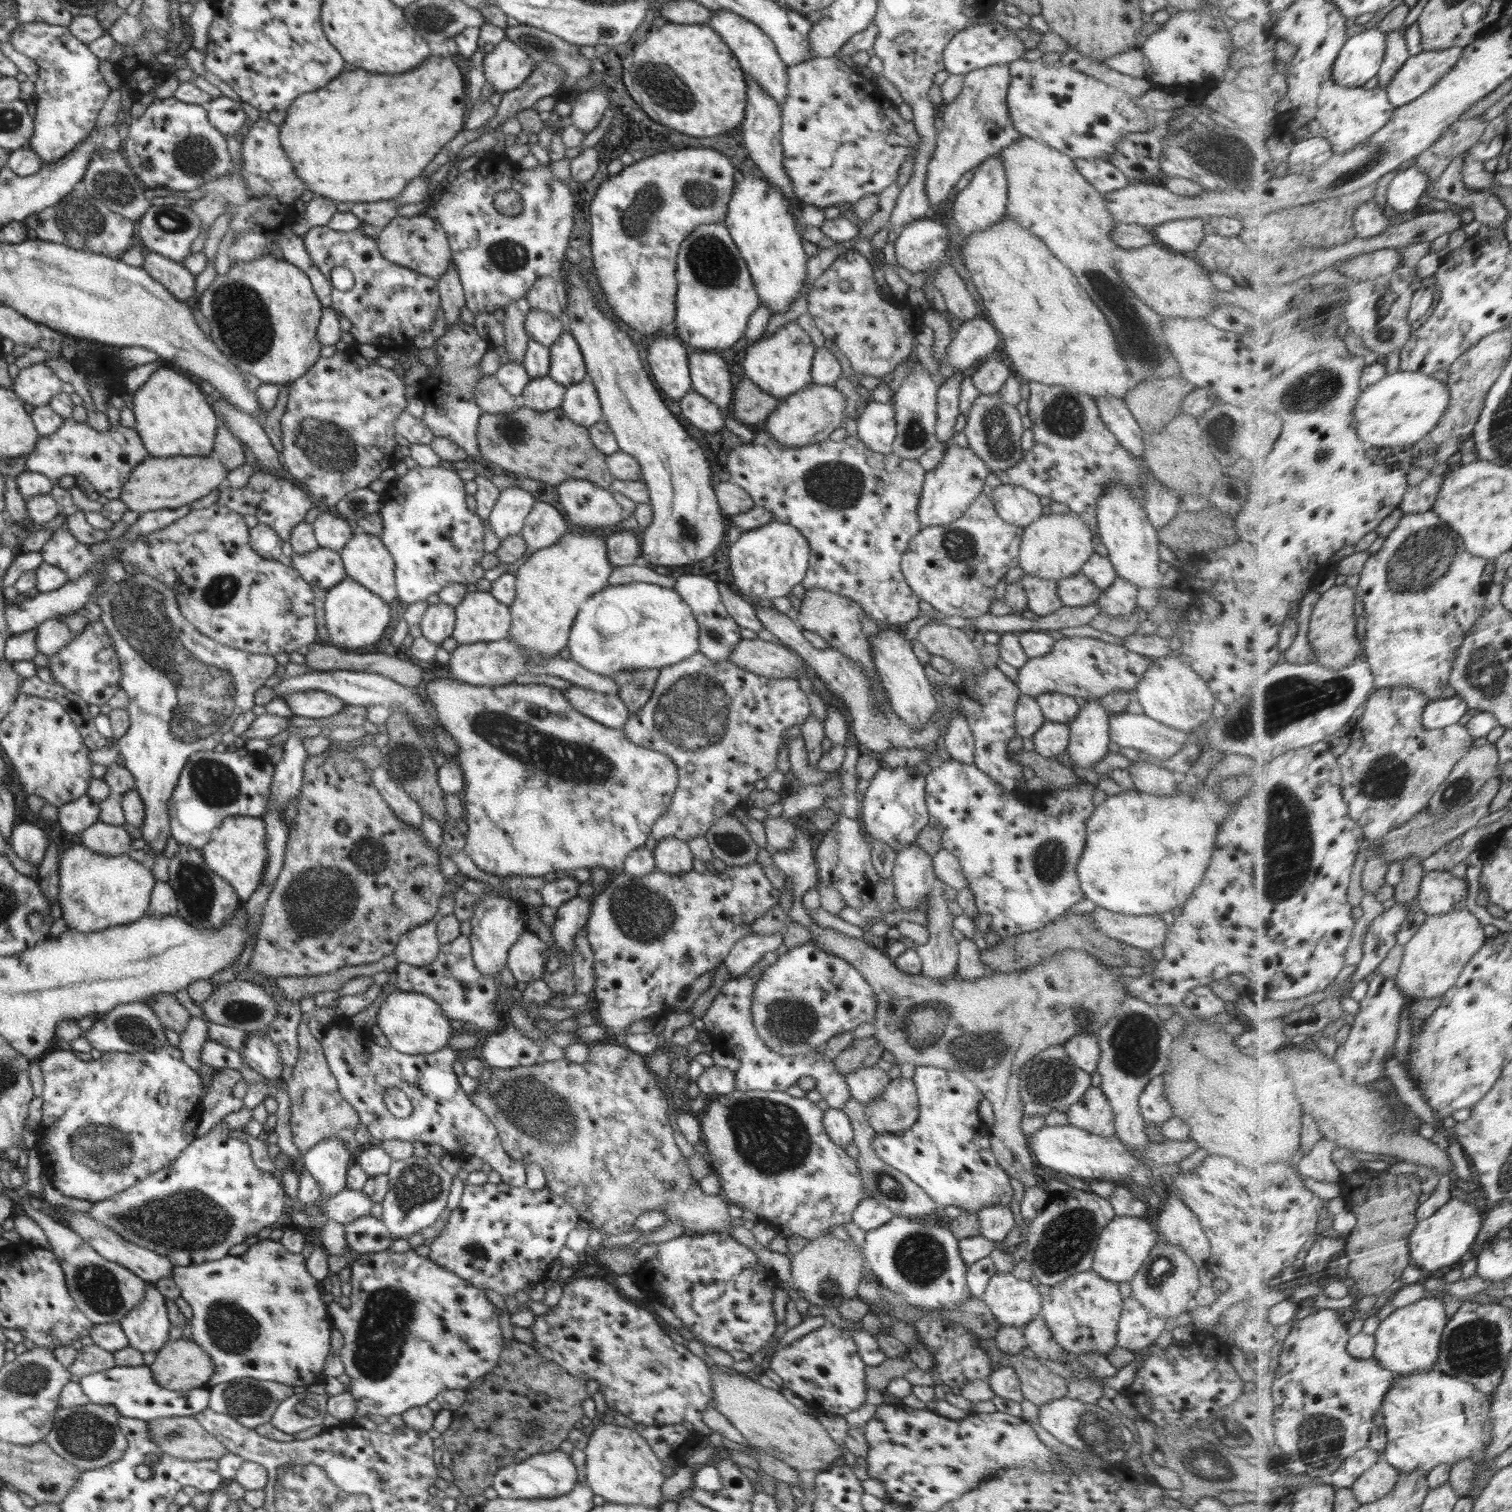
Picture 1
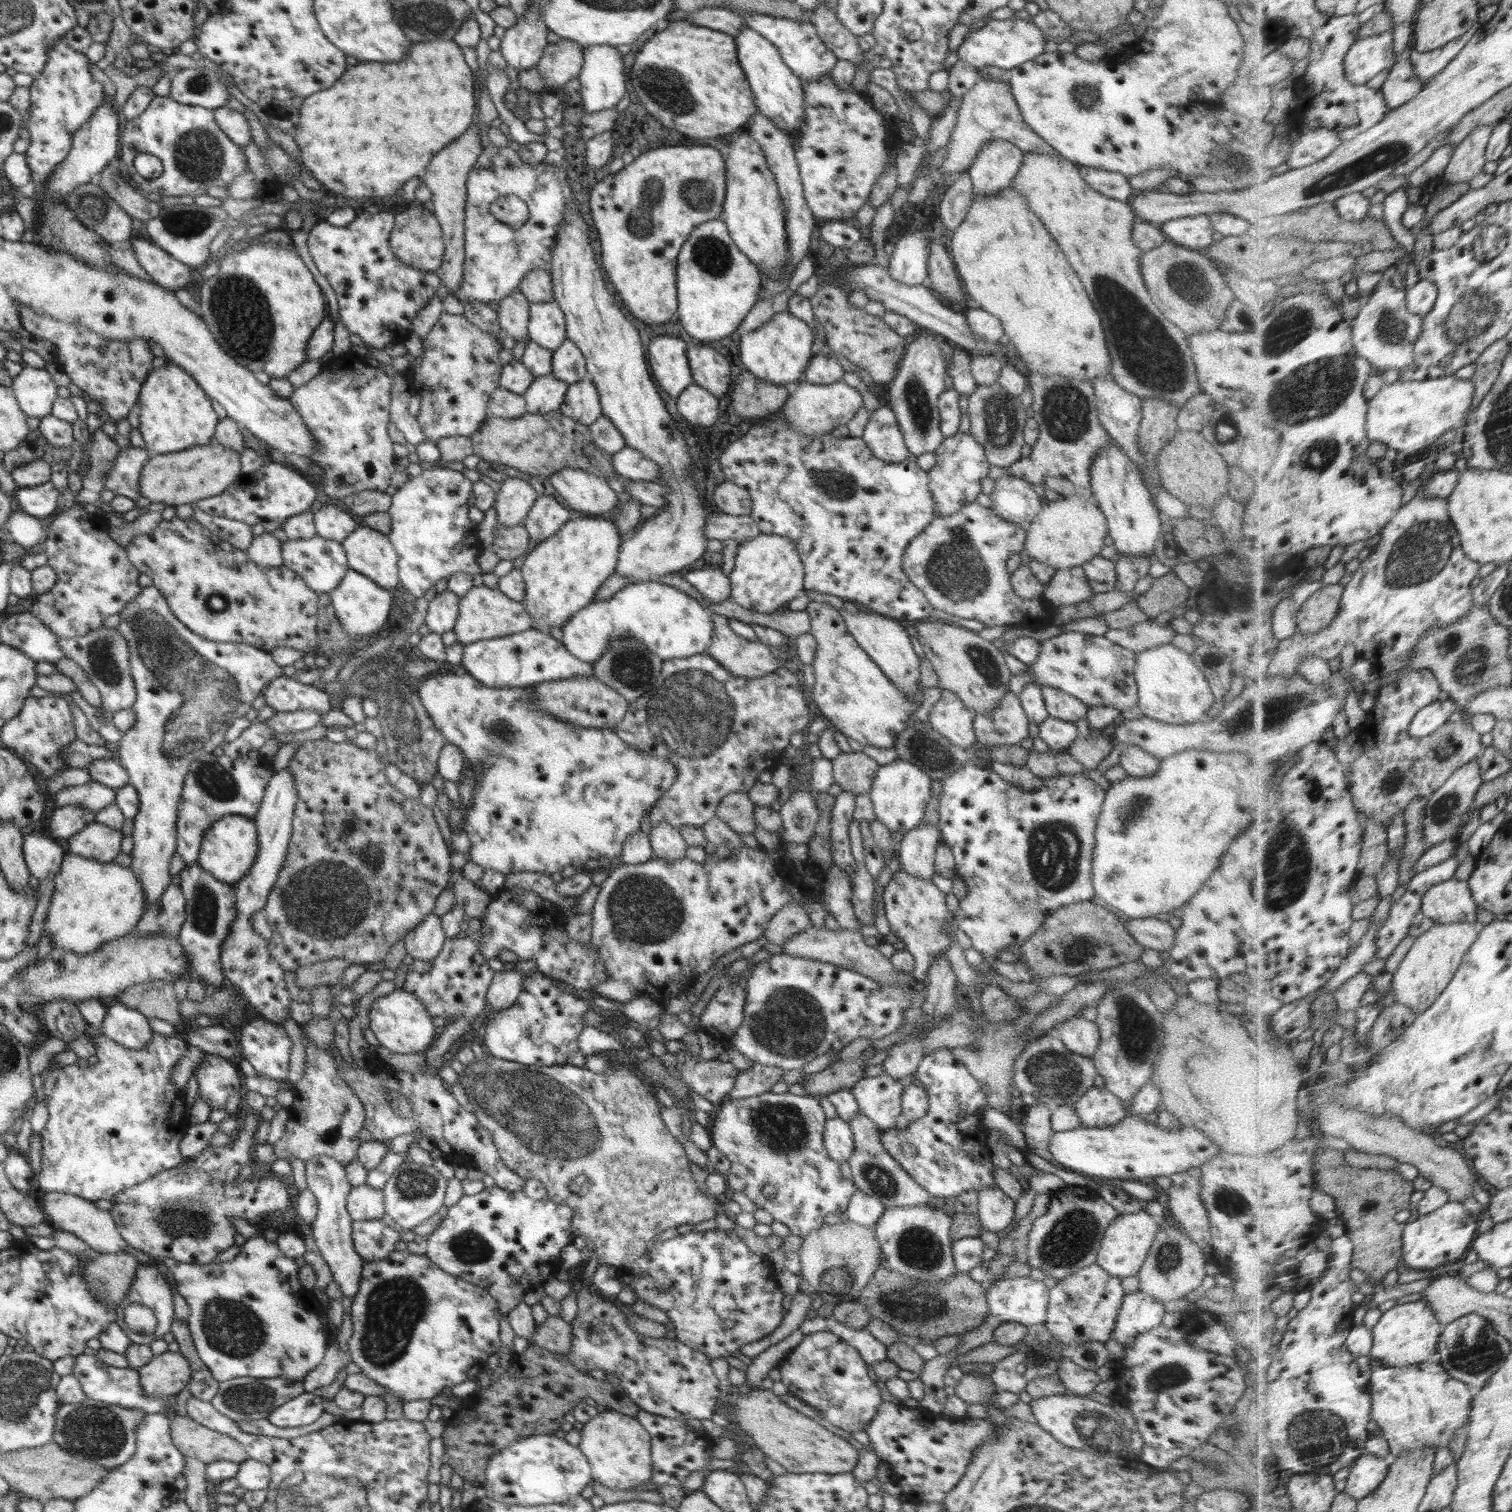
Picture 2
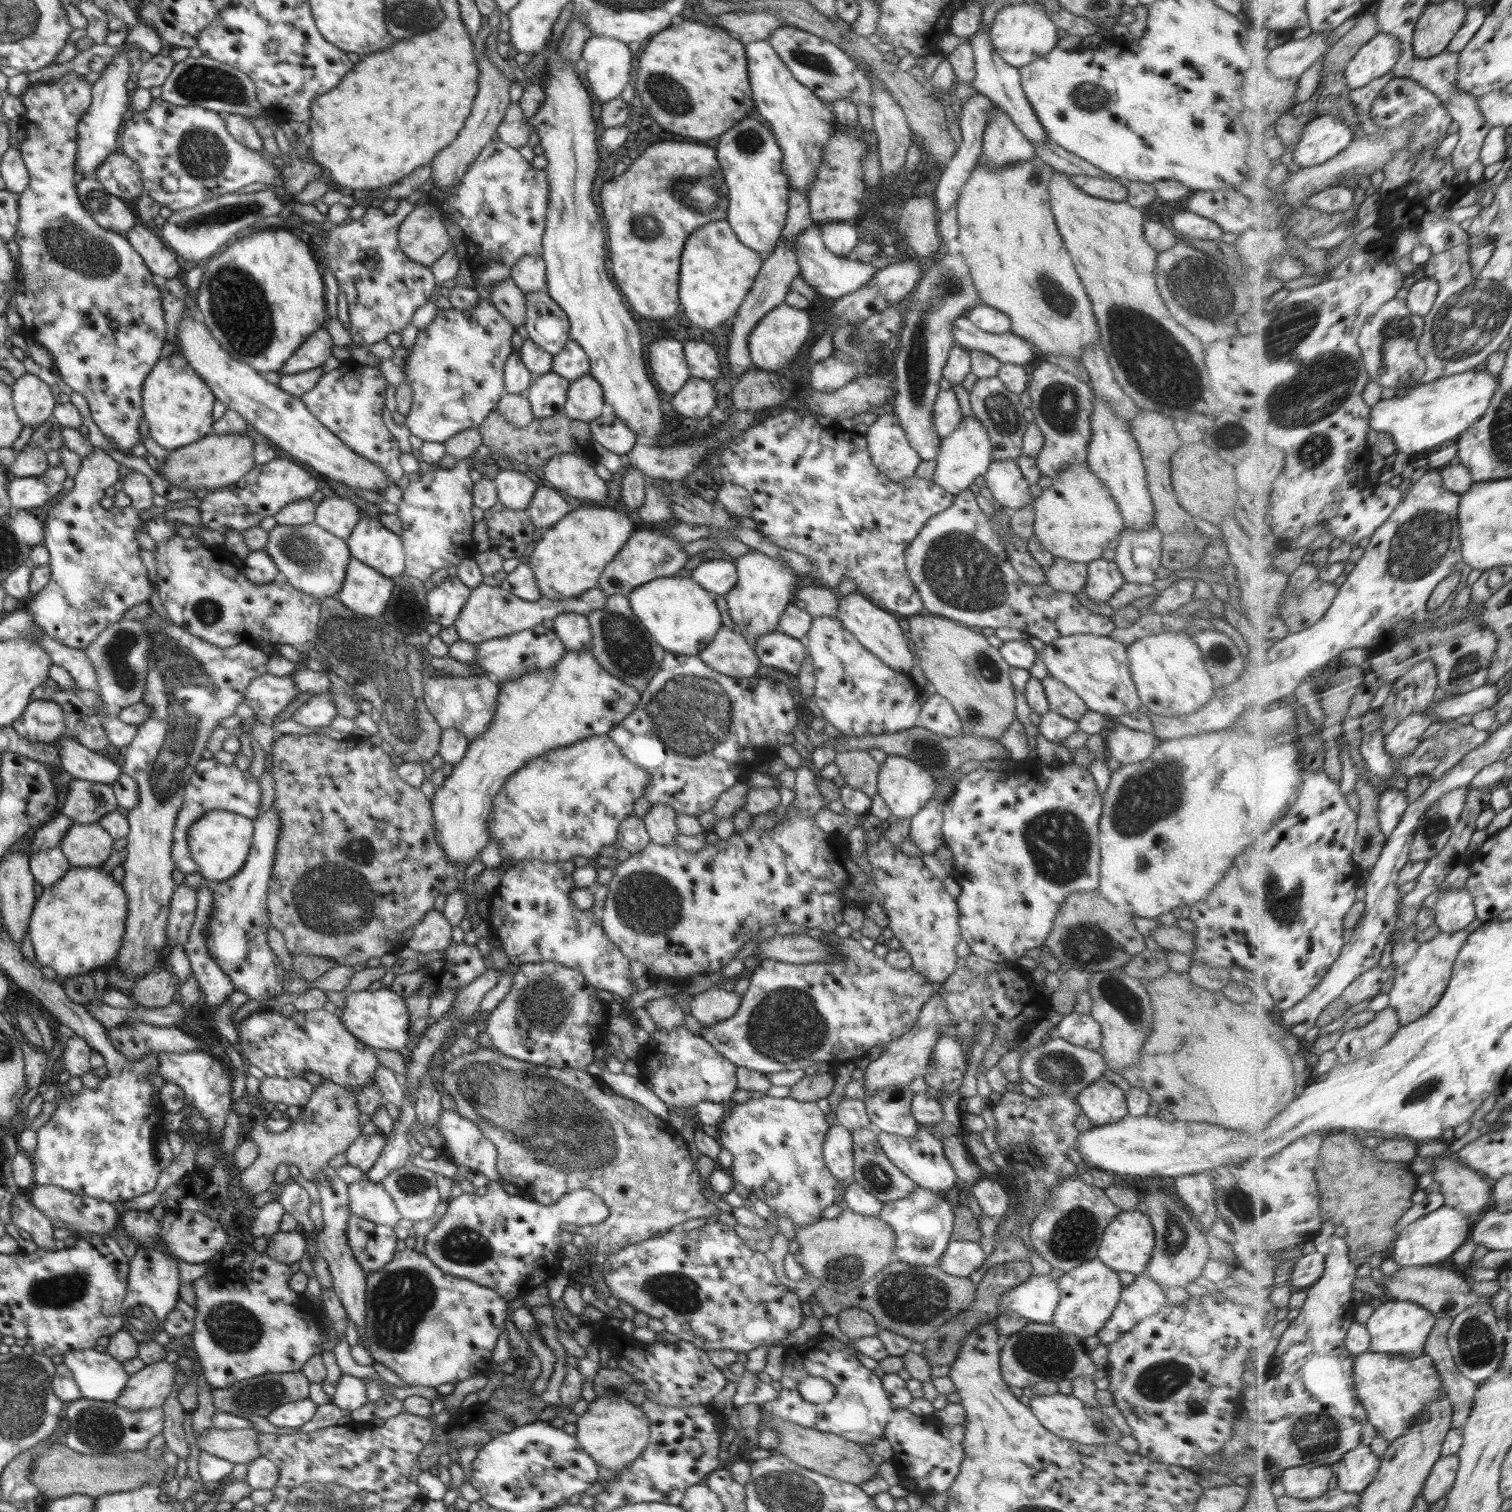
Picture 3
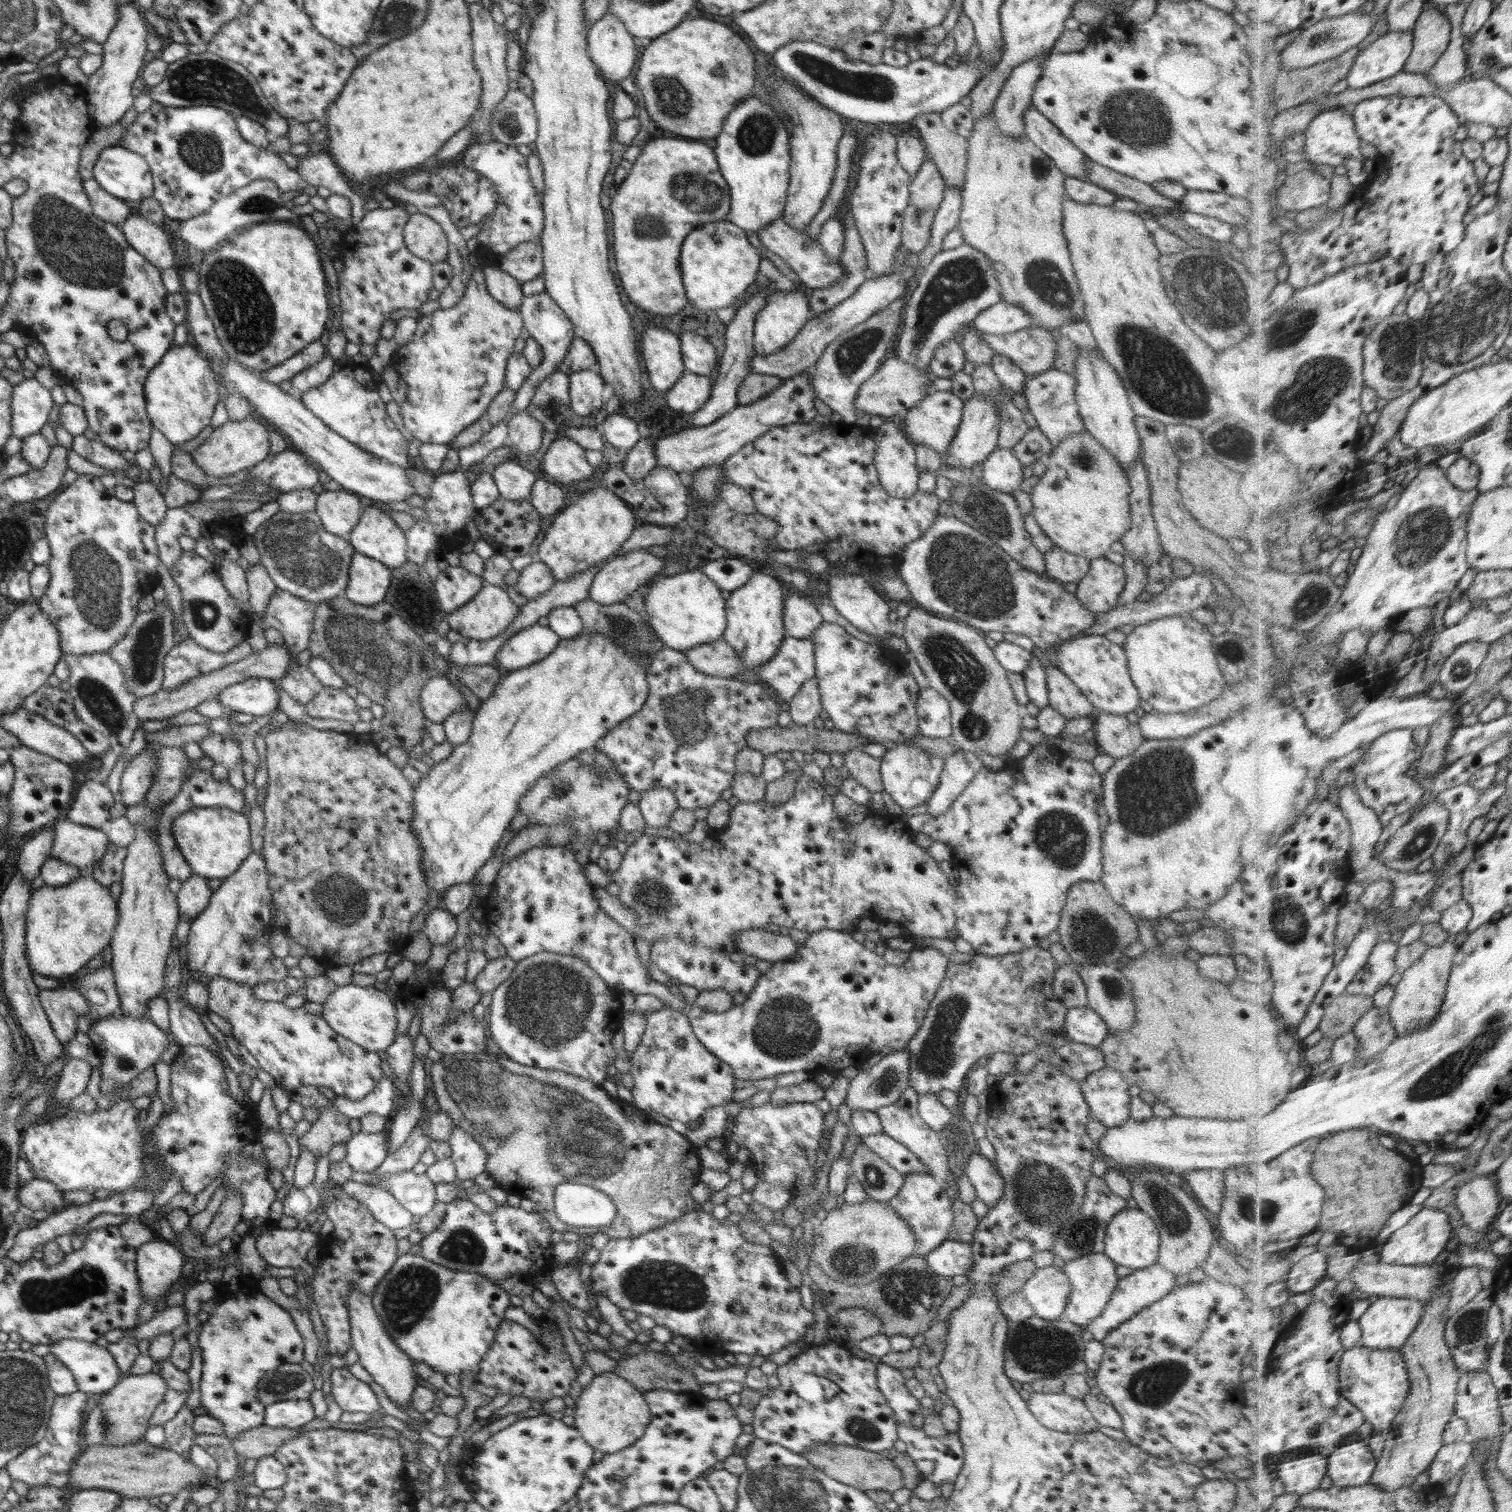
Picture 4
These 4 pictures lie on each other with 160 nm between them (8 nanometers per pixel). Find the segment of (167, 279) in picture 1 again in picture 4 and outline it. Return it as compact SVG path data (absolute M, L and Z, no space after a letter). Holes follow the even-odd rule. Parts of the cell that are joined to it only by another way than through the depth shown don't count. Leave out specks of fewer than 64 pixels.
M130 214L117 227L125 234L125 239L157 269L175 267L178 264L175 249L170 245L172 234L168 229L146 220L139 214Z

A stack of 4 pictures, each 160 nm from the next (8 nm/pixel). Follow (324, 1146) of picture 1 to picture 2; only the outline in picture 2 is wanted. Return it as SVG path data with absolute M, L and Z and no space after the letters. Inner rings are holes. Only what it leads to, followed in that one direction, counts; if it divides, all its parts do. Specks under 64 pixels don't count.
M325 1154L315 1156L305 1164L305 1177L307 1180L307 1188L312 1191L312 1194L315 1194L318 1203L317 1215L310 1224L316 1246L318 1247L320 1256L327 1262L333 1276L333 1282L339 1287L340 1293L352 1299L356 1296L359 1289L364 1260L355 1251L351 1235L353 1220L348 1214L346 1203L353 1186L348 1182L345 1164L333 1160L331 1156L326 1156Z

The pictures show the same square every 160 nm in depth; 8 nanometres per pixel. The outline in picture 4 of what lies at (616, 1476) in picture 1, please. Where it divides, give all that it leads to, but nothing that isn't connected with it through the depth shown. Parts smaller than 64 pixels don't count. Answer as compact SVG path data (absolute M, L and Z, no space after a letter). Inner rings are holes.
M614 1371L594 1376L592 1382L584 1388L576 1401L574 1409L574 1428L580 1432L584 1442L592 1448L604 1452L605 1455L624 1450L644 1436L650 1423L648 1404L636 1386Z

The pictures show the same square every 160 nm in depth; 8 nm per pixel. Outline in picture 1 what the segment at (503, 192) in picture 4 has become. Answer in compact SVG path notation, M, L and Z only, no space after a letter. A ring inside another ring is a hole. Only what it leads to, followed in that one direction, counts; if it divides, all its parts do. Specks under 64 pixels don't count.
M504 153L483 156L476 165L459 173L452 182L445 182L436 201L430 213L447 234L451 260L456 265L463 286L465 306L473 315L477 312L492 313L495 309L504 309L508 303L525 298L540 277L551 276L558 282L558 278L564 276L562 261L565 260L564 254L574 224L574 204L568 185L554 176L550 164L538 163L534 169L527 170L521 169ZM505 190L515 190L521 196L523 210L516 216L506 216L494 207L494 195Z

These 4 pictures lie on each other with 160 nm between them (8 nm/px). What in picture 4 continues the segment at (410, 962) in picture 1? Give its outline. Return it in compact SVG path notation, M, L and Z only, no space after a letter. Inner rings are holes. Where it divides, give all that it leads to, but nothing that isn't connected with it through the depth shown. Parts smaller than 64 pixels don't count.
M436 908L426 911L424 936L434 946L448 946L457 934L457 920L450 912Z

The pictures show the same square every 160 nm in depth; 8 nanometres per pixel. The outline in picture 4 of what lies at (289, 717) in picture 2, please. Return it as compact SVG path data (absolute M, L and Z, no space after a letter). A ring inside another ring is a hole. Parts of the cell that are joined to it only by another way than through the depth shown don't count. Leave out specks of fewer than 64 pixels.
M324 687L323 689L312 701L305 704L306 712L310 716L324 722L334 719L354 725L361 721L357 711L359 707L344 688Z

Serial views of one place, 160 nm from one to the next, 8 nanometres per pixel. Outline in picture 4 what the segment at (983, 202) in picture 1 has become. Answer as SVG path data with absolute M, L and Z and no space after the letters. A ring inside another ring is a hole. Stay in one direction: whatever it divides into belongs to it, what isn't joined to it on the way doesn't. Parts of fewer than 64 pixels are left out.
M1048 54L1016 66L1001 88L993 104L993 116L1005 137L1019 139L1024 136L1023 112L1033 104L1033 90L1040 80L1042 61L1046 57Z

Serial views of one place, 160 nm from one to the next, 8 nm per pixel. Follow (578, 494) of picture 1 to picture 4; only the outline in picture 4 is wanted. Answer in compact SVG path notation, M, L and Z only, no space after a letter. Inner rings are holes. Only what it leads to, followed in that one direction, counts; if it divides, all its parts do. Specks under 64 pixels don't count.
M570 438L555 440L541 460L543 473L552 477L556 484L575 487L579 482L590 482L595 468L586 461L585 453L586 450Z

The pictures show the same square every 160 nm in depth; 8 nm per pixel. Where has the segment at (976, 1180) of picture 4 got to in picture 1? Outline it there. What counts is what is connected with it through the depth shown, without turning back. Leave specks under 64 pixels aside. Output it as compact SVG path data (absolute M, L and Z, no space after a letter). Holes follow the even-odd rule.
M990 1205L977 1210L980 1223L980 1235L1000 1244L1012 1230L1014 1216L1006 1205Z

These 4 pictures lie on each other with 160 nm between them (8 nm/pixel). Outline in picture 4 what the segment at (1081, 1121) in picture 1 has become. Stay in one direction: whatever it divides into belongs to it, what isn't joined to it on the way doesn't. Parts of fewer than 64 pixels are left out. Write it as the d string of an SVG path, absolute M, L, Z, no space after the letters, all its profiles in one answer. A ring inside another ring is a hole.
M1106 1066L1095 1070L1081 1083L1091 1117L1107 1128L1124 1124L1130 1116L1130 1084L1121 1072Z

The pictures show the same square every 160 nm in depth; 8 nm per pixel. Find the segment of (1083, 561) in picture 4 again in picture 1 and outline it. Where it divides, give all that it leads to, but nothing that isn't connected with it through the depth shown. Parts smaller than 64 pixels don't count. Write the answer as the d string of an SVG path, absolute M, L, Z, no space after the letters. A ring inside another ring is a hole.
M1084 573L1057 581L1057 593L1064 605L1081 607L1094 603L1099 599L1101 589L1098 588Z

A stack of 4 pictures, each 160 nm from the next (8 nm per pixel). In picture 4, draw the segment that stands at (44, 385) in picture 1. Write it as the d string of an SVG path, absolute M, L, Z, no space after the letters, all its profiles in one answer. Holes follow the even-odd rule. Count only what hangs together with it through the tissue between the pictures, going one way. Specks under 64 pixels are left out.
M35 377L25 378L13 386L10 406L14 437L22 440L41 432L55 405L50 391Z

